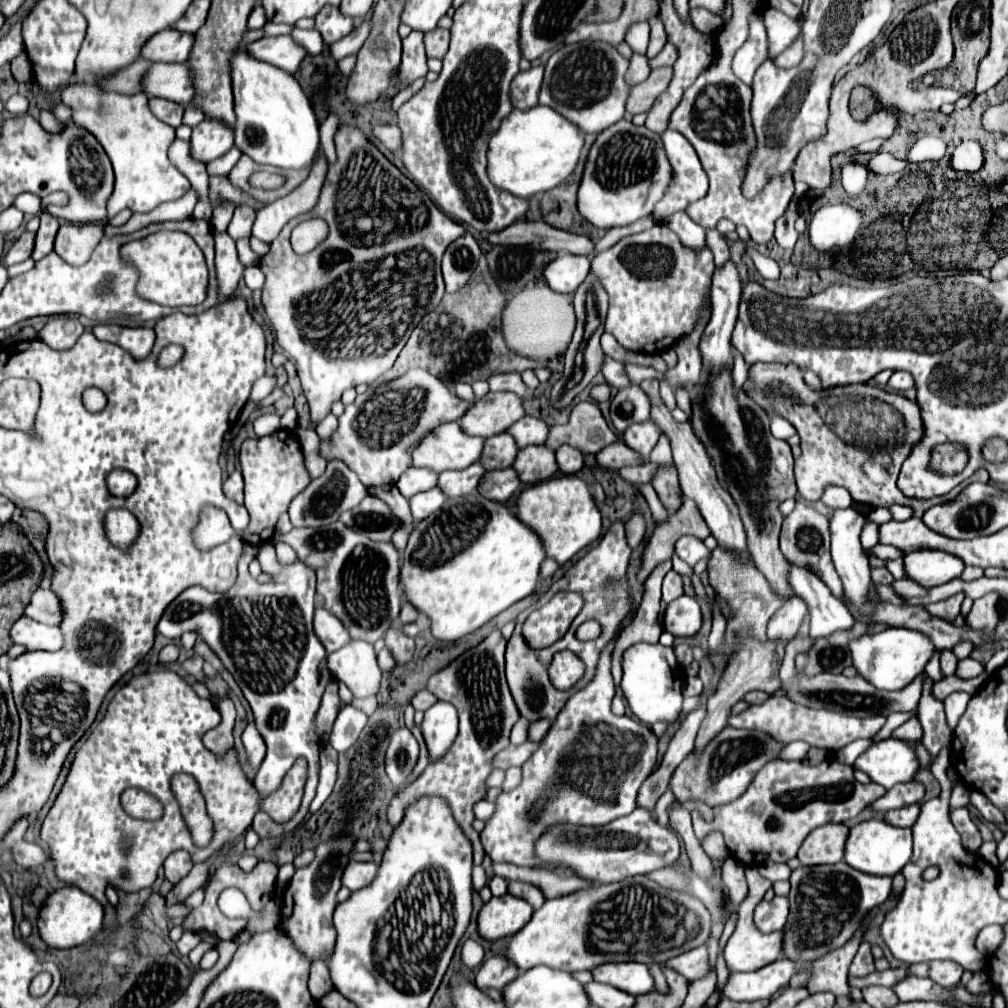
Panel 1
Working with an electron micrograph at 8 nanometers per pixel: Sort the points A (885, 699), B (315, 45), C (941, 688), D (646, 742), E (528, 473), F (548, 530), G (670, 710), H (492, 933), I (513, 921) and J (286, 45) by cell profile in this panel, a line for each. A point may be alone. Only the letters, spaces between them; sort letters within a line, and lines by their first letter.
A
B
C
D
E
F
G
H I
J

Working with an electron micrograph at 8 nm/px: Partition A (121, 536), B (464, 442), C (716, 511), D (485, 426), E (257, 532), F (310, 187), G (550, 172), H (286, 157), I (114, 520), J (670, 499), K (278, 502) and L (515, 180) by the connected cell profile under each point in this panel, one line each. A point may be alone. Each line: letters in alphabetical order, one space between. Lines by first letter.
A I
B
C
D
E K
F
G L
H
J

